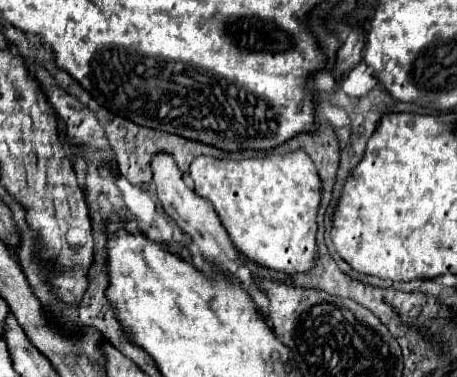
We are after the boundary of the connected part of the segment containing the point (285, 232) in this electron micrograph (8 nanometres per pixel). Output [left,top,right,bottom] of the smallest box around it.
[189,150,323,274]

